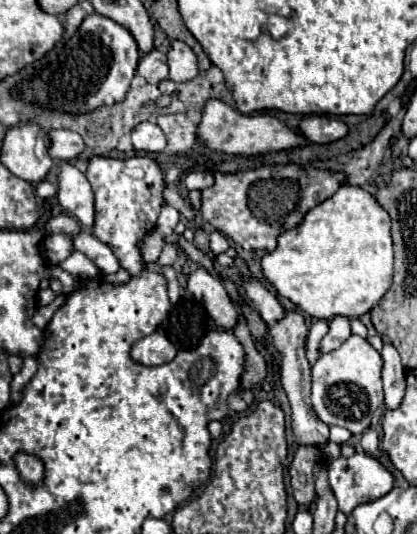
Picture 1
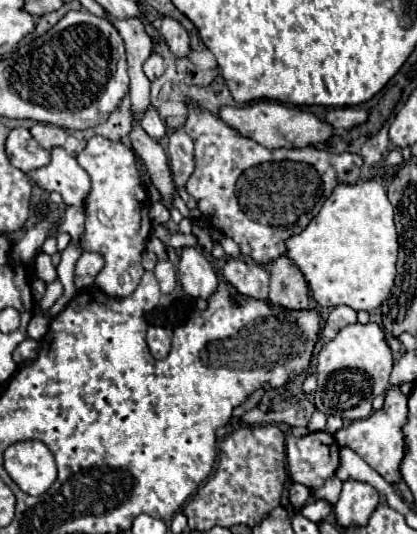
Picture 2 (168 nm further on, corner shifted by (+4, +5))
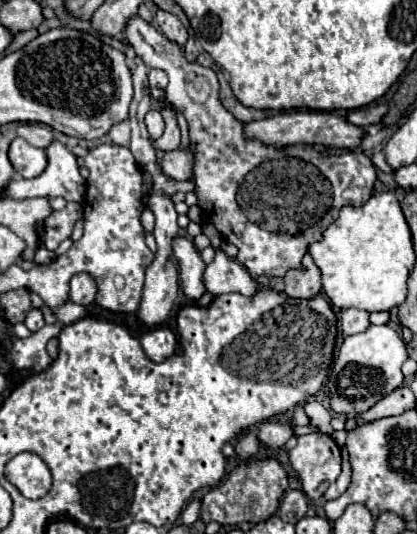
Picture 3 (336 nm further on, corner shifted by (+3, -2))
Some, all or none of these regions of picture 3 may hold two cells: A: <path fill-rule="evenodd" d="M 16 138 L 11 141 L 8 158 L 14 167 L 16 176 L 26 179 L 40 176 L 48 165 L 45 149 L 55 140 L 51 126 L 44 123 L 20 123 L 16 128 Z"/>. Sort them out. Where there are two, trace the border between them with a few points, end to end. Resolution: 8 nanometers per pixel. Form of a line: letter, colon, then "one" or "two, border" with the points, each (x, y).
A: two, border (16, 137), (23, 137), (35, 147), (44, 149)

